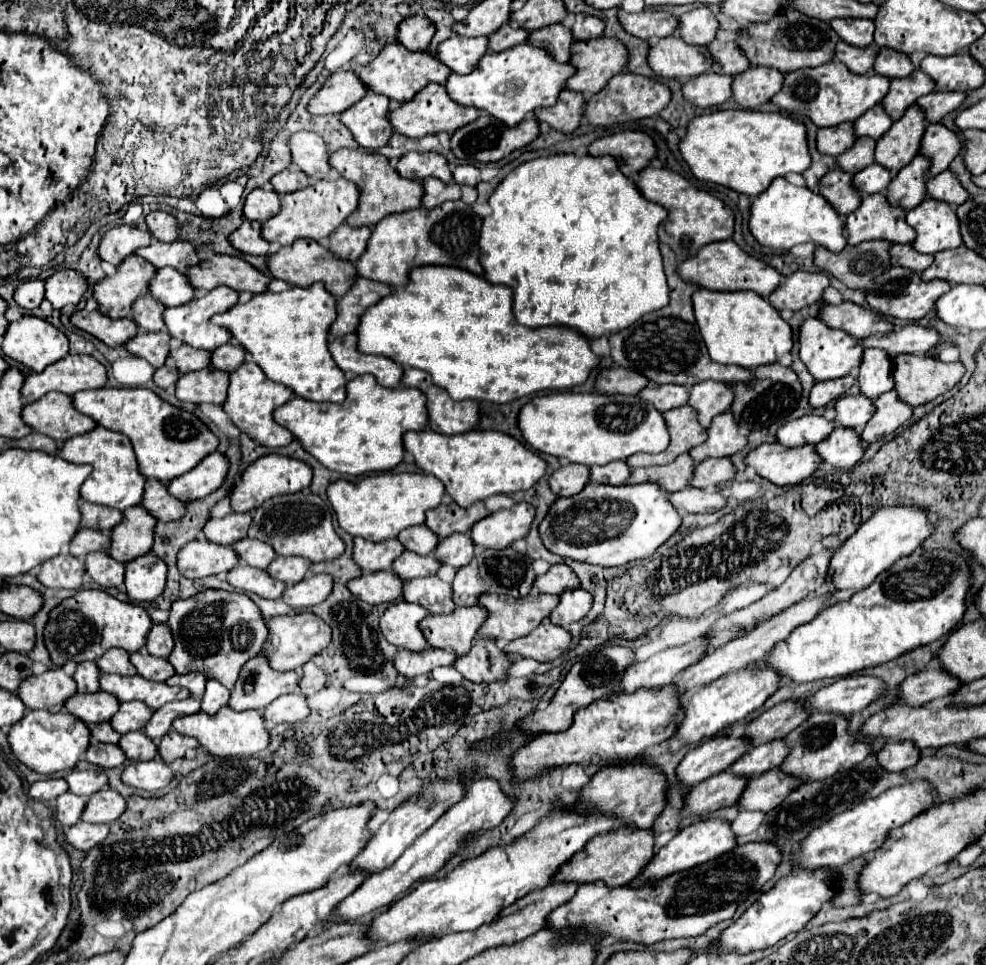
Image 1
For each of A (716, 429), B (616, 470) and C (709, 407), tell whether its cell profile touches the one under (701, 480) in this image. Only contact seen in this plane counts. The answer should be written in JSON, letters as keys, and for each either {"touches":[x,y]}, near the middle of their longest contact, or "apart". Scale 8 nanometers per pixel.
{"A":{"touches":[713,457]},"B":"apart","C":"apart"}

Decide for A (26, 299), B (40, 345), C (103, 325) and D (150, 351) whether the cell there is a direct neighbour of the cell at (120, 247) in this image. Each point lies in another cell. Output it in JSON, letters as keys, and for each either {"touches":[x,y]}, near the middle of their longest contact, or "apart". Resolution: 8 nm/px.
{"A":"apart","B":"apart","C":"apart","D":"apart"}

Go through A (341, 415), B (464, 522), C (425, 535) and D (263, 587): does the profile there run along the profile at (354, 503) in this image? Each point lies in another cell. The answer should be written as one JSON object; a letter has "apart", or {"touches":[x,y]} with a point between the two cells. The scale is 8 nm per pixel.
{"A":{"touches":[365,475]},"B":{"touches":[428,510]},"C":{"touches":[409,526]},"D":"apart"}

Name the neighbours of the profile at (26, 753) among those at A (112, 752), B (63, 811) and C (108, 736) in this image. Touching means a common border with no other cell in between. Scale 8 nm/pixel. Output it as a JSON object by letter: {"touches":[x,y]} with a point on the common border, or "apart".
{"A":{"touches":[86,748]},"B":"apart","C":{"touches":[89,732]}}

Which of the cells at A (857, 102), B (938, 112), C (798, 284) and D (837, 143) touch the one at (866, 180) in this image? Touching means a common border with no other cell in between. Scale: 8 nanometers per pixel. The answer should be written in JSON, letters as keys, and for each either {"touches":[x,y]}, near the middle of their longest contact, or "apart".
{"A":"apart","B":"apart","C":"apart","D":"apart"}

